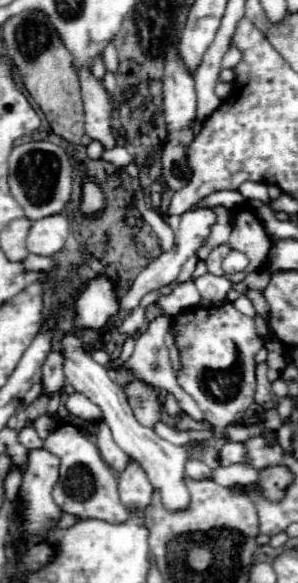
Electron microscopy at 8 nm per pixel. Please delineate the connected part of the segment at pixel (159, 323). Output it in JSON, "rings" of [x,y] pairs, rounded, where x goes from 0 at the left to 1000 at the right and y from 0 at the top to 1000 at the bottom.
{"rings":[[[537,539],[537,542],[510,545],[510,549],[497,552],[497,559],[490,559],[490,569],[477,569],[477,573],[463,576],[463,583],[456,583],[456,600],[450,600],[450,607],[436,611],[436,617],[430,617],[416,628],[423,628],[423,635],[436,635],[450,645],[490,652],[497,659],[570,672],[570,676],[591,683],[591,690],[604,693],[604,700],[611,700],[644,720],[685,724],[691,717],[685,717],[685,710],[671,707],[671,700],[658,696],[658,690],[651,690],[631,676],[617,676],[617,669],[611,669],[611,666],[597,662],[597,655],[591,655],[591,642],[584,642],[584,635],[577,635],[570,604],[564,604],[557,587],[550,587],[550,576],[557,576],[557,569],[564,569],[564,556],[570,556],[570,542],[557,542],[557,539]]]}

